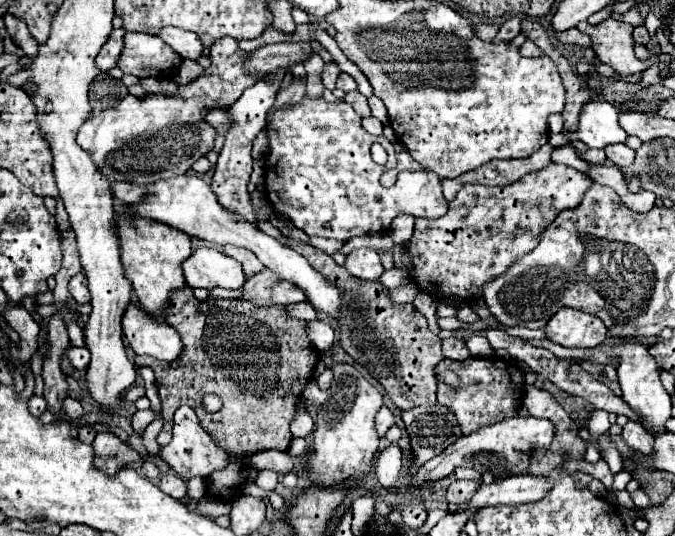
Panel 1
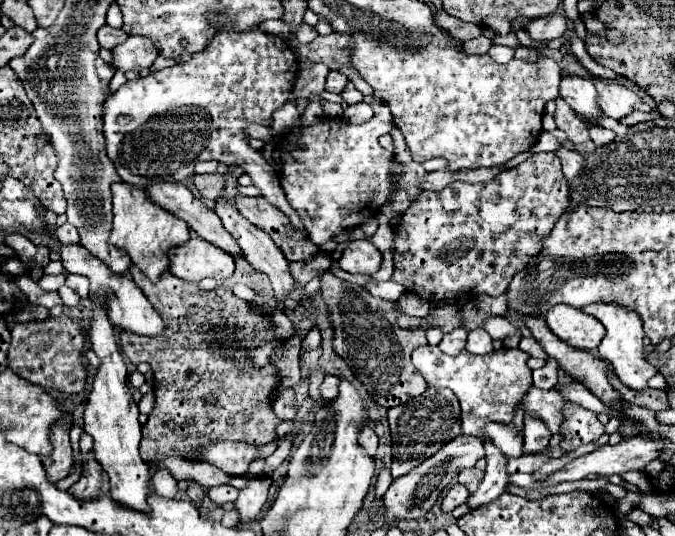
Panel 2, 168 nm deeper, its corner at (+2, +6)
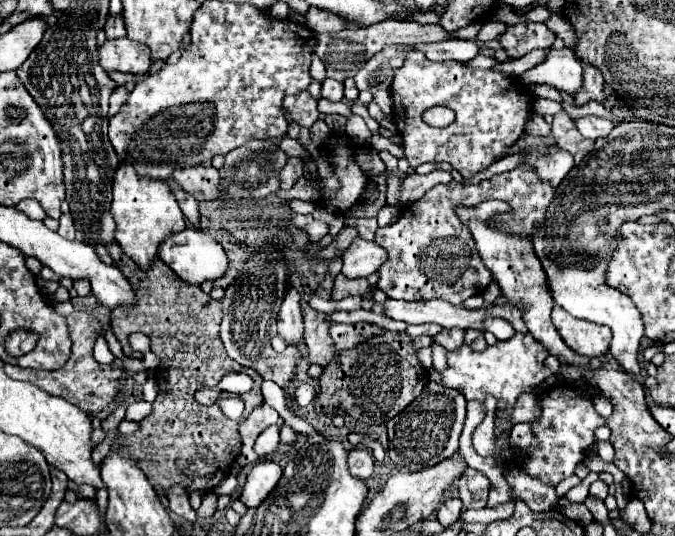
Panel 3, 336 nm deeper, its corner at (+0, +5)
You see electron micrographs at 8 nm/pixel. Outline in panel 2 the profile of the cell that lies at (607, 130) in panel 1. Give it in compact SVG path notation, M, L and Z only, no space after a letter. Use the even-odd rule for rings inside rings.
M564 77L560 81L560 95L568 99L568 105L588 119L590 125L596 125L596 119L602 117L602 109L598 105L598 91L590 79L582 77Z

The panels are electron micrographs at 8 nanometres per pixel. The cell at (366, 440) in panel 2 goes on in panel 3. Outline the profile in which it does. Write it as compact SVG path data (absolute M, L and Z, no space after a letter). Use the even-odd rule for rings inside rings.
M352 450L348 454L348 466L350 466L350 474L356 476L356 478L362 478L362 480L368 480L374 472L374 460L372 460L372 454L368 450Z

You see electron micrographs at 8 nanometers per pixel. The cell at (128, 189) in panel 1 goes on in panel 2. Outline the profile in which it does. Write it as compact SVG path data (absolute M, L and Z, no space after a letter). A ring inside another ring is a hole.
M156 183L156 185L144 187L144 193L146 193L146 197L148 197L152 203L160 205L162 209L170 211L170 213L176 215L178 219L186 221L188 227L190 227L198 237L202 237L202 239L206 239L208 243L212 243L212 245L224 249L224 251L230 253L230 255L244 257L244 253L240 251L236 239L224 229L224 225L222 225L222 221L216 217L216 213L212 213L212 209L208 209L198 197L194 197L194 193L192 193L184 183Z

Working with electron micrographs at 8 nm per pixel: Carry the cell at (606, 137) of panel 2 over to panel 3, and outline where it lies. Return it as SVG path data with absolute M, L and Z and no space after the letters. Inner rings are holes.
M582 116L582 118L576 118L574 124L578 126L580 134L584 138L590 138L590 140L604 138L614 128L614 124L608 118L602 118L602 116Z

